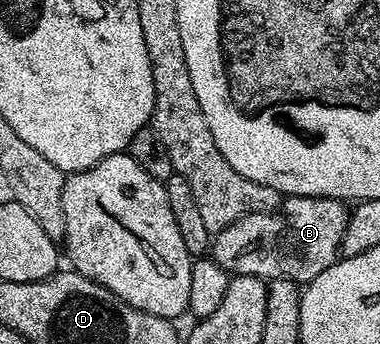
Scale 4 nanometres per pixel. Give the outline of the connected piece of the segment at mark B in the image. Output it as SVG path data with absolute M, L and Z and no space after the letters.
M286 197L281 207L271 213L253 213L236 219L224 231L213 234L212 259L235 277L260 277L267 282L288 279L305 283L316 279L320 271L328 271L339 260L344 227L348 227L350 209L347 202L323 197Z

